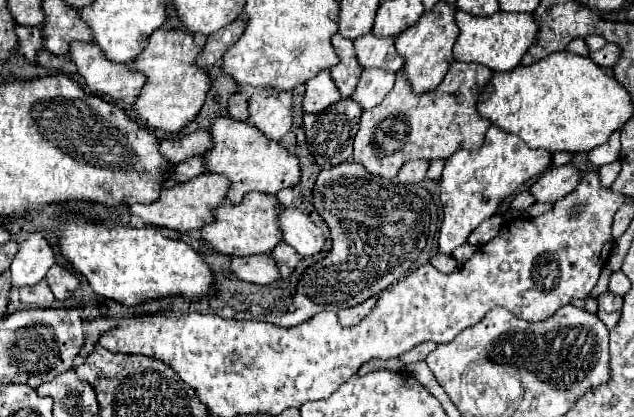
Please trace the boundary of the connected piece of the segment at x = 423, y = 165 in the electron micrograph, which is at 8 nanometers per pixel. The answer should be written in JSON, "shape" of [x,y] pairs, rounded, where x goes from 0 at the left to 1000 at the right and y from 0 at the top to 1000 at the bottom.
{"shape":[[[645,384],[639,388],[639,398],[632,398],[626,427],[629,436],[664,436],[674,417],[674,403],[677,403],[677,388],[674,384]]]}

